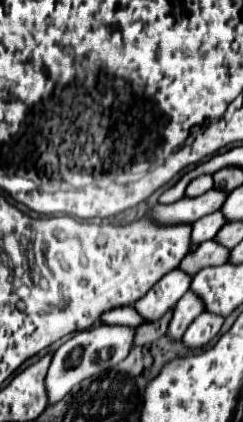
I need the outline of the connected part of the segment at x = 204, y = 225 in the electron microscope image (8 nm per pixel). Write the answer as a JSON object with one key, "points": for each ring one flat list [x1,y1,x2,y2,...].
{"points":[[214,212,214,214,208,214,208,216,202,216,200,220,196,220,192,224,192,236,190,236,190,242,192,244,202,244,206,240,212,240,216,236,216,232,220,230,220,226,224,226,226,220,220,212]]}

